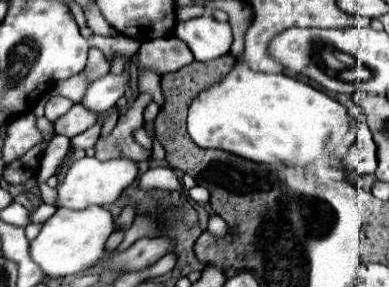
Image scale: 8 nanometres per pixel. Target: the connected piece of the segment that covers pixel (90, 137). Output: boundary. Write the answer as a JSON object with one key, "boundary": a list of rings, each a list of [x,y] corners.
{"boundary":[[[100,113],[98,115],[98,123],[94,125],[94,127],[90,127],[88,131],[84,131],[84,133],[80,133],[80,135],[76,135],[74,139],[72,139],[72,147],[74,147],[74,151],[76,149],[82,149],[82,151],[86,151],[86,149],[90,149],[90,147],[94,147],[94,143],[96,143],[96,139],[100,137],[100,127],[102,127],[102,119],[104,119],[104,115]]]}

